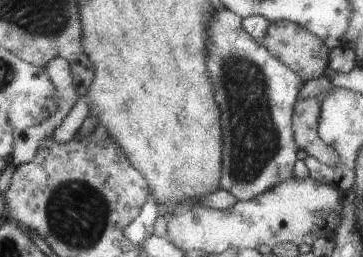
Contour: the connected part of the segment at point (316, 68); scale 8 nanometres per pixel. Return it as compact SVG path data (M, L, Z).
M286 20L275 21L262 42L306 83L323 76L328 70L331 50L301 25Z

